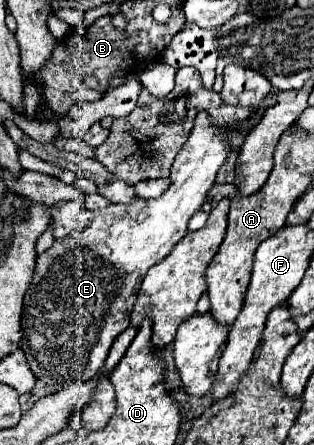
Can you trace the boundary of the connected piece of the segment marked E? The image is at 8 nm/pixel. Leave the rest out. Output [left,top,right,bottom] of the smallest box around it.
[20,92,276,386]

